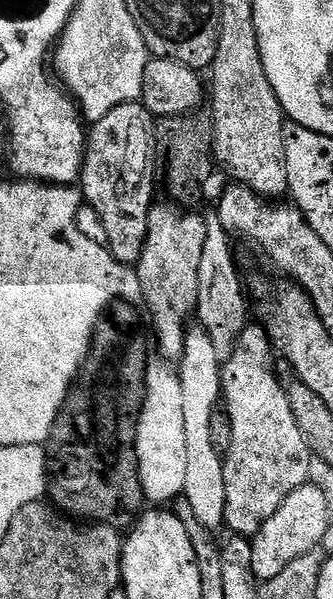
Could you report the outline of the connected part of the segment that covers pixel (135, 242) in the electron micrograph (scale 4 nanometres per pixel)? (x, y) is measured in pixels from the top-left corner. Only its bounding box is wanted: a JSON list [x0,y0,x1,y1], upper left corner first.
[78,103,157,265]

